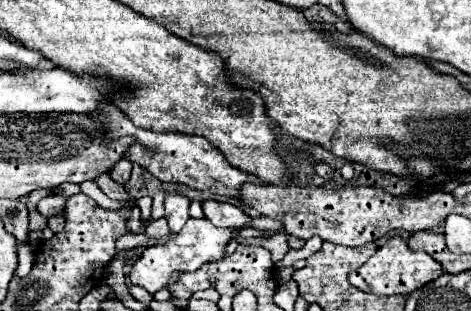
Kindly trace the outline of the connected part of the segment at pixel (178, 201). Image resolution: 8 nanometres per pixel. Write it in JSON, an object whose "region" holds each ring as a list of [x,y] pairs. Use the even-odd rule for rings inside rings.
{"region":[[[170,193],[170,195],[166,195],[164,207],[166,207],[164,217],[168,219],[170,231],[178,233],[184,227],[184,223],[190,219],[190,215],[188,215],[190,199],[186,195],[180,195],[180,193]]]}

